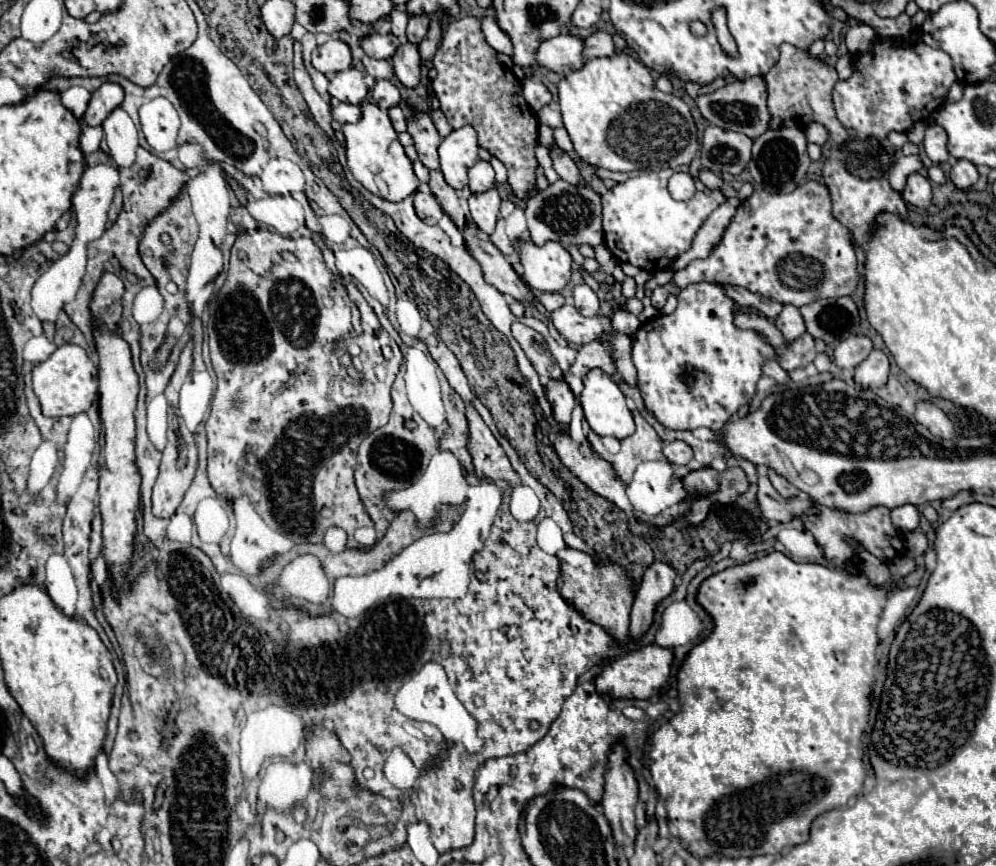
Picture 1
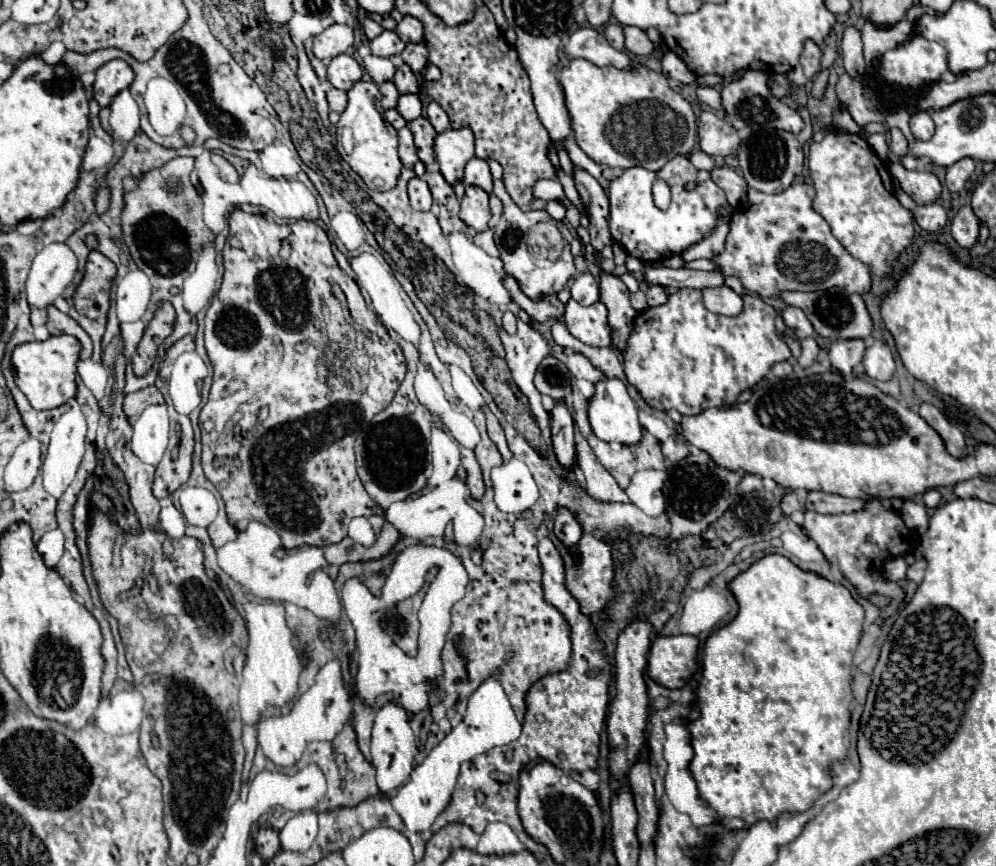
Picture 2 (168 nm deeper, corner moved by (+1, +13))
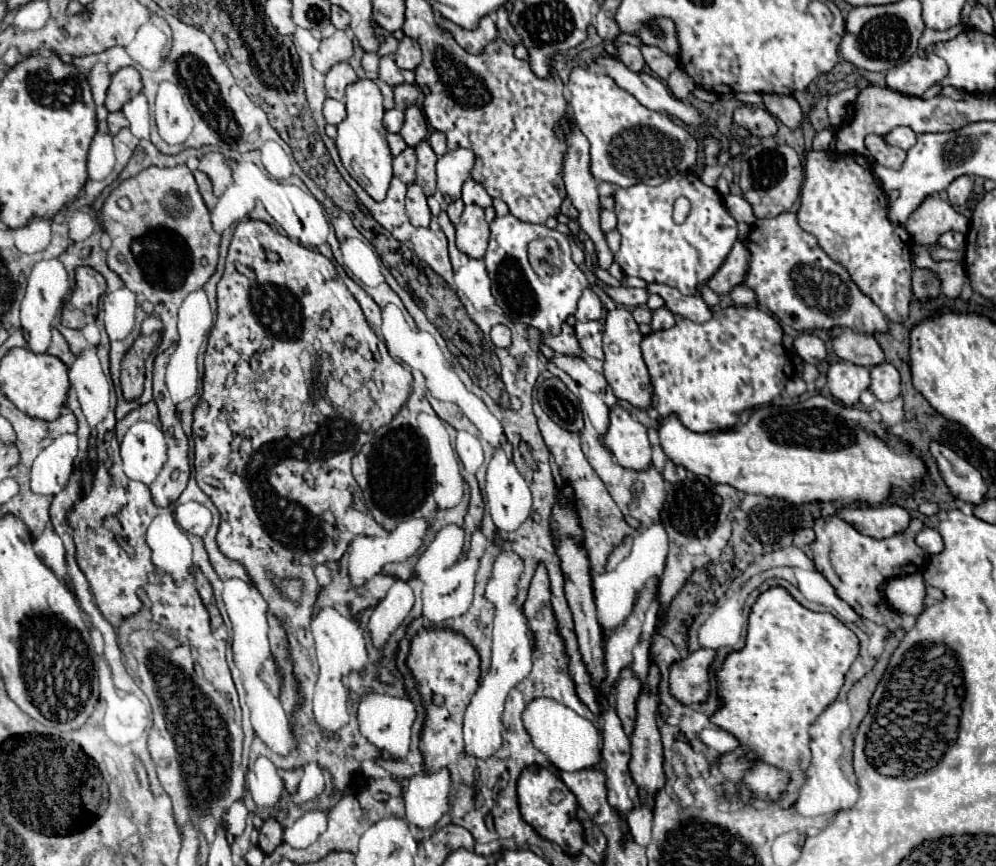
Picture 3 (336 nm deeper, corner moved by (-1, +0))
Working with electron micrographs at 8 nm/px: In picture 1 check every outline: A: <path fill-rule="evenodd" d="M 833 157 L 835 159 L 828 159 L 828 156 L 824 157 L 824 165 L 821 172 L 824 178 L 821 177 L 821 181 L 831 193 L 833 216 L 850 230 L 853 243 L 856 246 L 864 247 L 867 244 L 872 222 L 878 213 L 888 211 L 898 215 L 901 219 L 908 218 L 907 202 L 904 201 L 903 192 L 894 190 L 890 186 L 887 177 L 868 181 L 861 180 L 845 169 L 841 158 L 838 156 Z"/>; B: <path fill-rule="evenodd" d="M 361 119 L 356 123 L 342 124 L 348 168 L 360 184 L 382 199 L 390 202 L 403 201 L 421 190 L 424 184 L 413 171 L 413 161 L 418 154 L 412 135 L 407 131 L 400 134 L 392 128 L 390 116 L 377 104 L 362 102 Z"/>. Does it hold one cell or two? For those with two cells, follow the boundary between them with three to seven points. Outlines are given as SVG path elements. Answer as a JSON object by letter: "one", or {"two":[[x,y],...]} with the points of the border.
{"A":"one","B":{"two":[[398,133],[398,140],[403,146],[405,154],[412,161]]}}

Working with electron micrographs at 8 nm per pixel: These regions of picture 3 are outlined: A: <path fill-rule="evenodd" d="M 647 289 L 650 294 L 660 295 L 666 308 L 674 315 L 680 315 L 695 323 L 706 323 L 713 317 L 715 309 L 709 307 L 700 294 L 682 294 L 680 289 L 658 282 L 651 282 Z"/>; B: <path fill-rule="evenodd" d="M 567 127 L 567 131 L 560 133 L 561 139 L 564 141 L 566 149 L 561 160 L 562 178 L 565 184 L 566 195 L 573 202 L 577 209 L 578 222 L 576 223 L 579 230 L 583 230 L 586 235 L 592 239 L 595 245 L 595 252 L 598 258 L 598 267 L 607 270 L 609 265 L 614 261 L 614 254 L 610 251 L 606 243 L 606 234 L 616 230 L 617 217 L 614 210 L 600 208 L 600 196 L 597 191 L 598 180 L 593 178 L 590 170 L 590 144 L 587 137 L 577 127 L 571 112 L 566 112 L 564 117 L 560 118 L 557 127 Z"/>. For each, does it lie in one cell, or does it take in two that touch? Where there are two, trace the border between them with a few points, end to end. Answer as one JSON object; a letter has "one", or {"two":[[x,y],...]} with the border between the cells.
{"A":"one","B":{"two":[[600,208],[599,225],[605,234]]}}

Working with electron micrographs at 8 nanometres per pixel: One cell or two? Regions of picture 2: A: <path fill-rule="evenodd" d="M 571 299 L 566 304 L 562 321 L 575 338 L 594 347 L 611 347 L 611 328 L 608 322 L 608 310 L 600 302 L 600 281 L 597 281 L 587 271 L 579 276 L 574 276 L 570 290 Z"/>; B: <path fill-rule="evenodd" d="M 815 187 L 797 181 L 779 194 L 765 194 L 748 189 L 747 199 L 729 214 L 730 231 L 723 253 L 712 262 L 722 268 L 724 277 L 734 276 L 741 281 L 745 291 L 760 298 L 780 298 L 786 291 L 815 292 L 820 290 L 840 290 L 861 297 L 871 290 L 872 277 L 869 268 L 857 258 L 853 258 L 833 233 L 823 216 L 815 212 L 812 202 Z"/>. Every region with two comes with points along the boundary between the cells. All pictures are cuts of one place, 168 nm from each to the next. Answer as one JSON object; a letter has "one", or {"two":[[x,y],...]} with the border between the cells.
{"A":{"two":[[571,299],[575,299],[582,305],[589,305],[599,301]]},"B":"one"}

